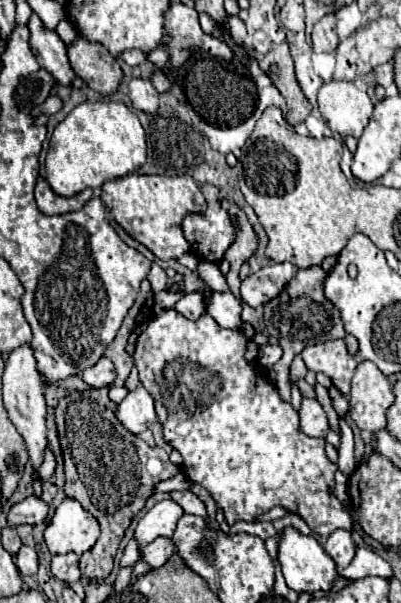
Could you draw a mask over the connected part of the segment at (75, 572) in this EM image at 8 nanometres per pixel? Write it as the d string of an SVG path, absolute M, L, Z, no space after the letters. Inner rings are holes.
M65 553L65 555L53 555L51 561L51 571L57 579L65 583L75 583L81 579L79 571L79 557L75 553Z

